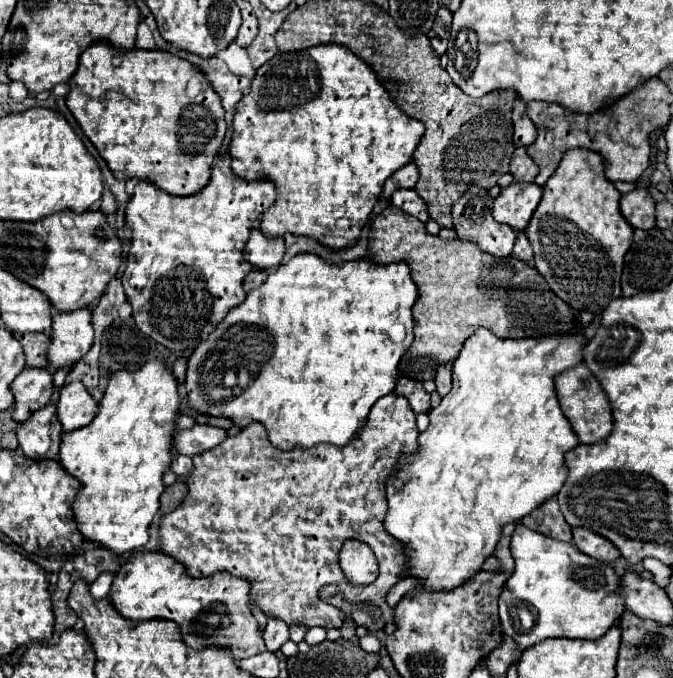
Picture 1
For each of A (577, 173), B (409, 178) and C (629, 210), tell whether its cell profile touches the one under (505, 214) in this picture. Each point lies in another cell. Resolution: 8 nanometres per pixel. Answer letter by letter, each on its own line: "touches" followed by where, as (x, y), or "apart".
A: touches (535, 209)
B: apart
C: apart

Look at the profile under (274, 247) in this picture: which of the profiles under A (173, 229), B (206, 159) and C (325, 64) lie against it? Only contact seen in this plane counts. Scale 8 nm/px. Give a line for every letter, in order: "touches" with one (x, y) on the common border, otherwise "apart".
A: touches (244, 251)
B: apart
C: touches (269, 235)

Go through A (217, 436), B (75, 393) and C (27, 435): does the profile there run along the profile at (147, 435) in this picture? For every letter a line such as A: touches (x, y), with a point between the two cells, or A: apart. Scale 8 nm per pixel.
A: touches (172, 442)
B: touches (87, 423)
C: touches (59, 445)

